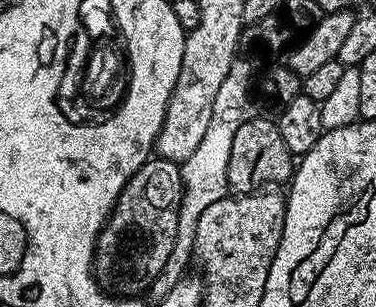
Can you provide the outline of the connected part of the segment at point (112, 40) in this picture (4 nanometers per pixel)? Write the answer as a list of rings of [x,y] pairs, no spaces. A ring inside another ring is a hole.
[[[125,28],[116,29],[110,35],[100,33],[100,31],[92,31],[92,39],[88,43],[84,43],[80,47],[80,51],[76,53],[68,53],[68,57],[82,57],[82,63],[76,65],[74,75],[66,77],[64,83],[60,85],[56,91],[56,97],[62,112],[69,115],[77,115],[76,113],[100,113],[96,115],[111,115],[118,111],[124,110],[129,105],[129,97],[132,91],[132,80],[134,80],[133,63],[131,62],[131,48],[128,41],[128,32]]]

